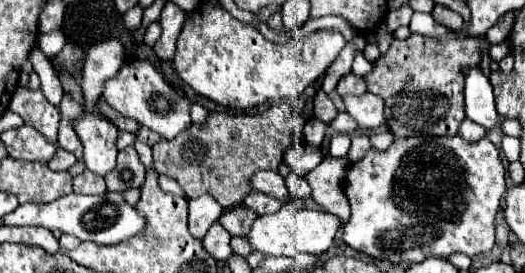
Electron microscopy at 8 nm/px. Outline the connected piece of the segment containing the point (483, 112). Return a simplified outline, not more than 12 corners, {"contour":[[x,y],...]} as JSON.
{"contour":[[463,68],[465,116],[499,126],[493,86],[481,68]]}

